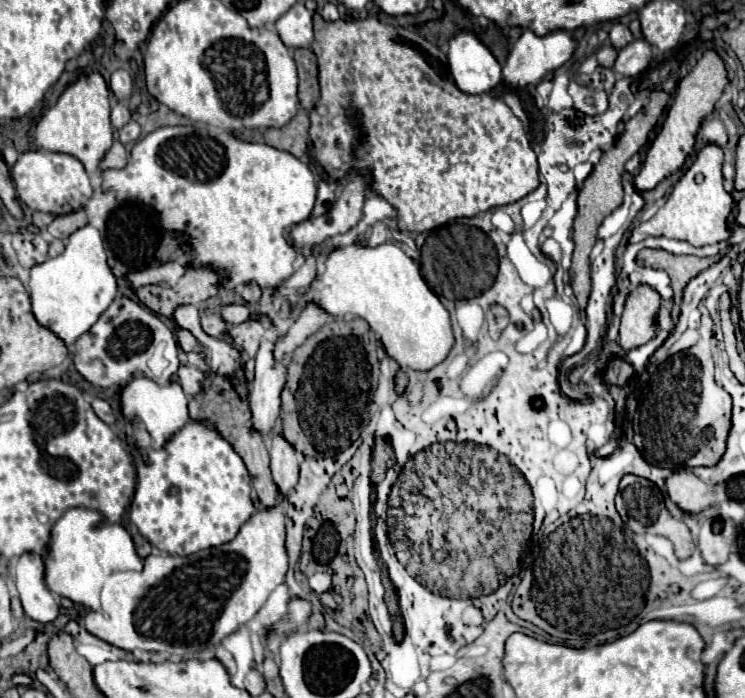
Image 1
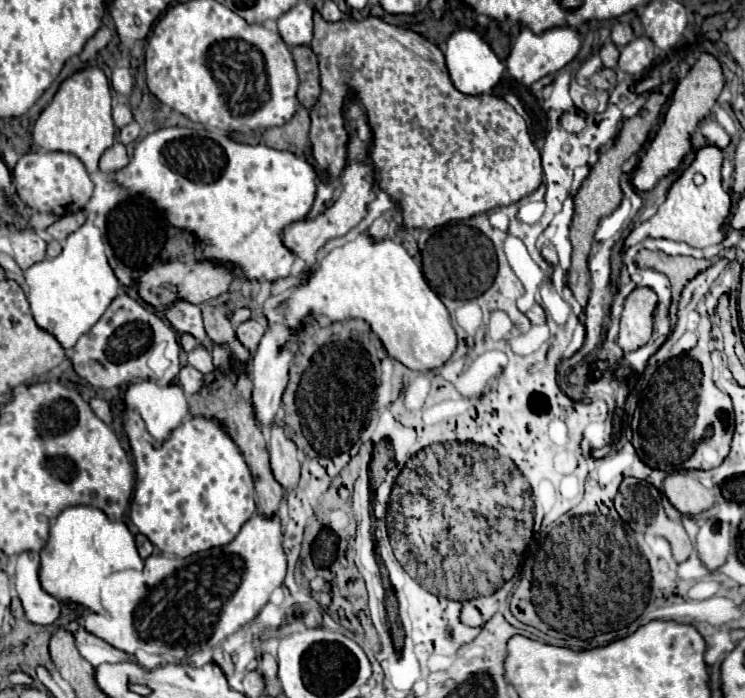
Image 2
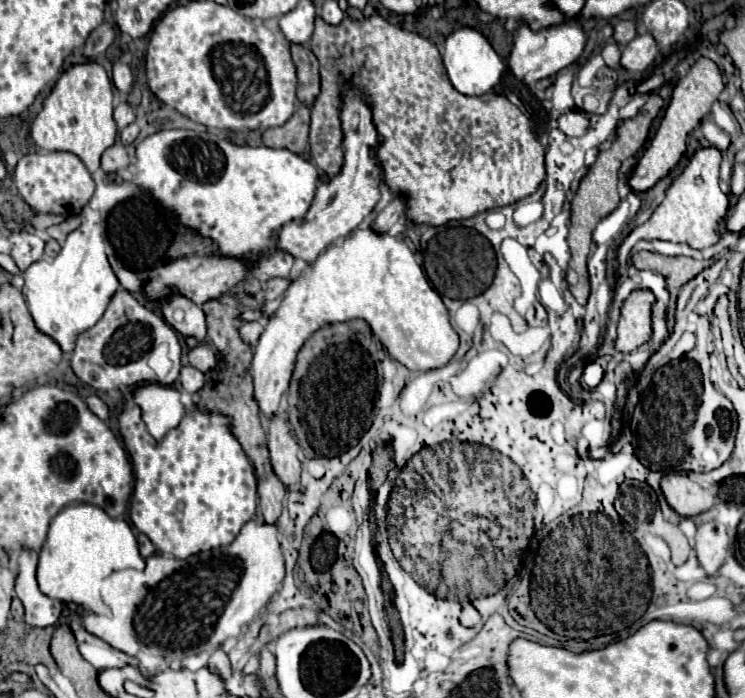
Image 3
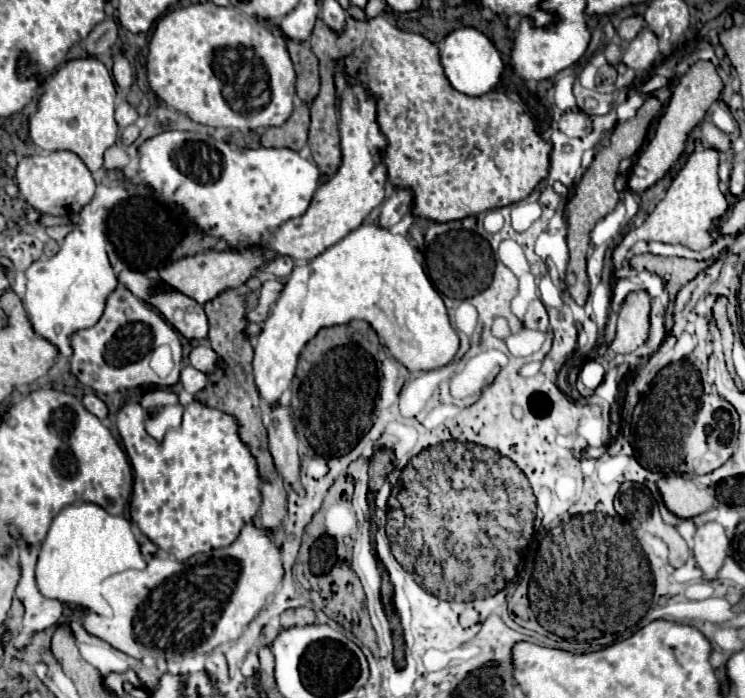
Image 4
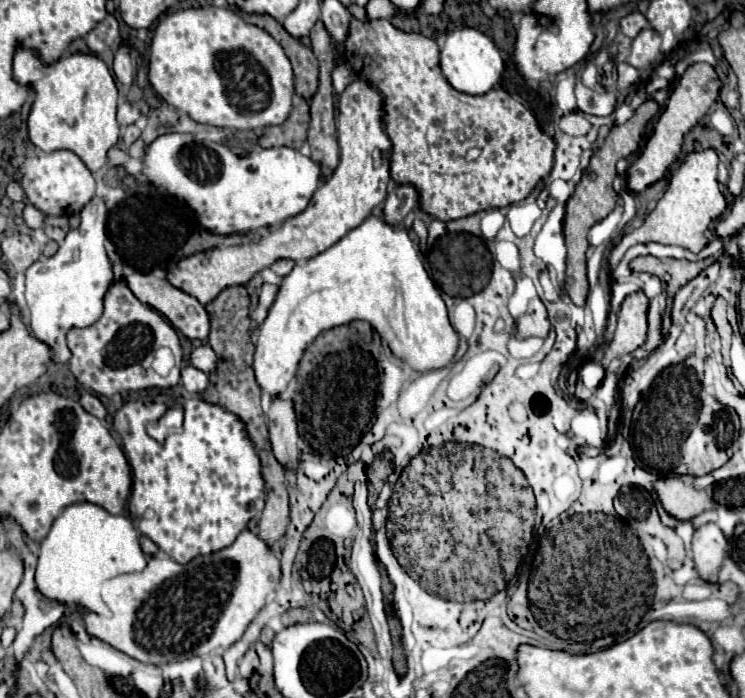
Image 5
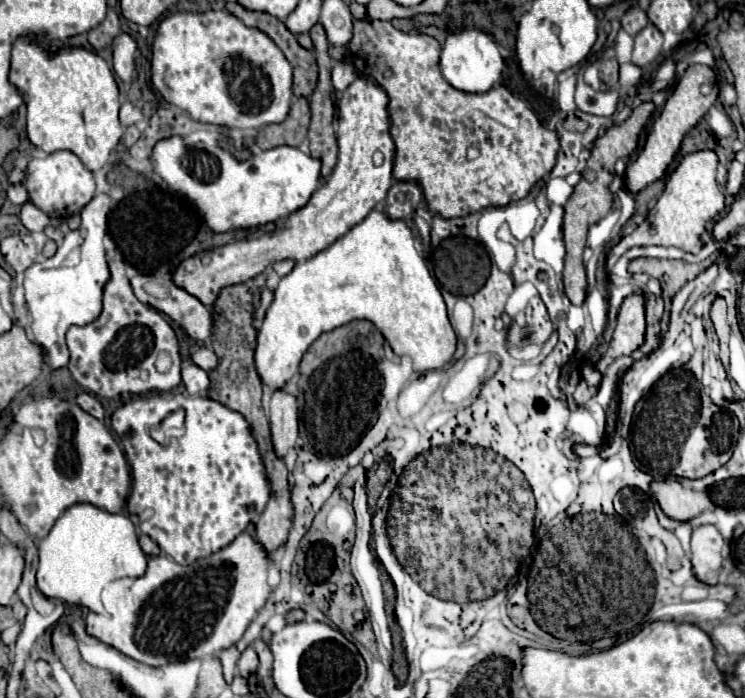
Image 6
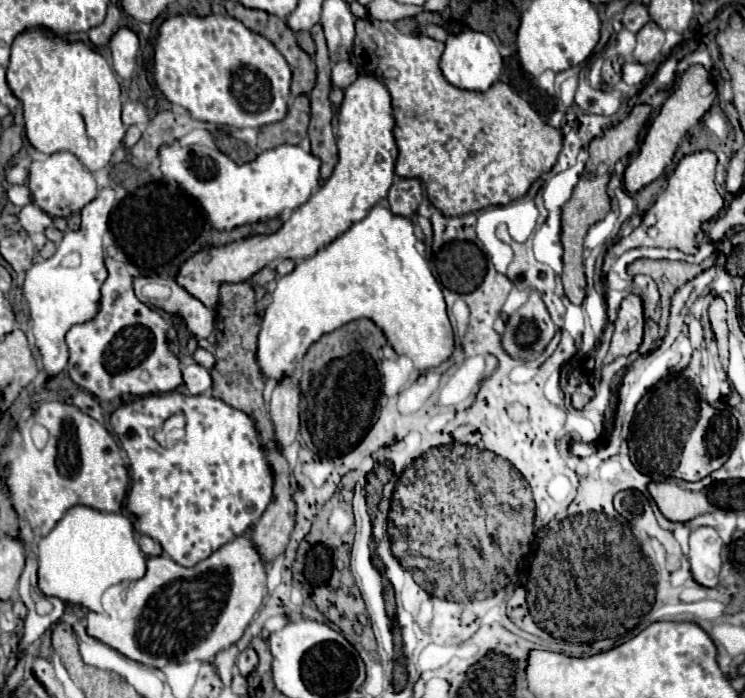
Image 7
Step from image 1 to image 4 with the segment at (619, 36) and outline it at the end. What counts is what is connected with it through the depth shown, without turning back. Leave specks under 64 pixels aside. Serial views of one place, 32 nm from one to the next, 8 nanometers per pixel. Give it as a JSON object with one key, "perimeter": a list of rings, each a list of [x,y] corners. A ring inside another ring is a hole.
{"perimeter":[[[632,16],[632,18],[622,20],[622,22],[616,26],[616,34],[620,36],[620,40],[630,42],[630,40],[640,32],[642,26],[644,26],[644,20],[642,20],[640,16]]]}

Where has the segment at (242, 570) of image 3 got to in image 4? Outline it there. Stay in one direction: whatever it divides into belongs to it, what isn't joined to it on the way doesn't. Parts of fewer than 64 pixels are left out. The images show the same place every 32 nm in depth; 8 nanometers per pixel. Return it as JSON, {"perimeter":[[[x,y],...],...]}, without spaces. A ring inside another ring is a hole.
{"perimeter":[[[248,522],[230,546],[220,548],[220,554],[204,552],[188,558],[186,562],[154,554],[148,558],[148,566],[144,570],[118,572],[116,576],[110,576],[108,580],[104,580],[102,594],[112,608],[112,616],[98,616],[90,612],[84,618],[84,628],[92,636],[102,638],[116,650],[138,660],[142,656],[176,660],[188,654],[208,654],[220,648],[222,644],[240,638],[242,630],[264,608],[268,596],[274,594],[274,590],[280,586],[282,576],[282,556],[274,532],[270,528],[262,528],[254,522]]]}

